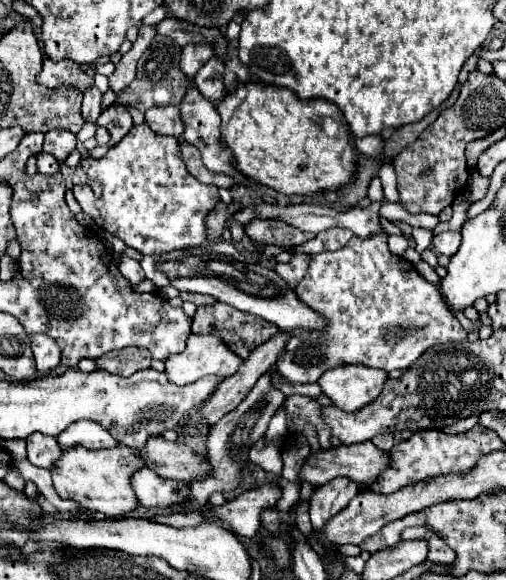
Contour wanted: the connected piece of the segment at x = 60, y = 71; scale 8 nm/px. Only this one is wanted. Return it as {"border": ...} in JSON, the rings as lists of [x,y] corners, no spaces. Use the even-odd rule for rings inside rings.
{"border":[[[44,59],[44,67],[42,67],[42,73],[36,77],[36,83],[48,89],[56,89],[64,85],[64,87],[74,87],[80,93],[86,93],[94,85],[94,79],[88,77],[74,61]]]}

